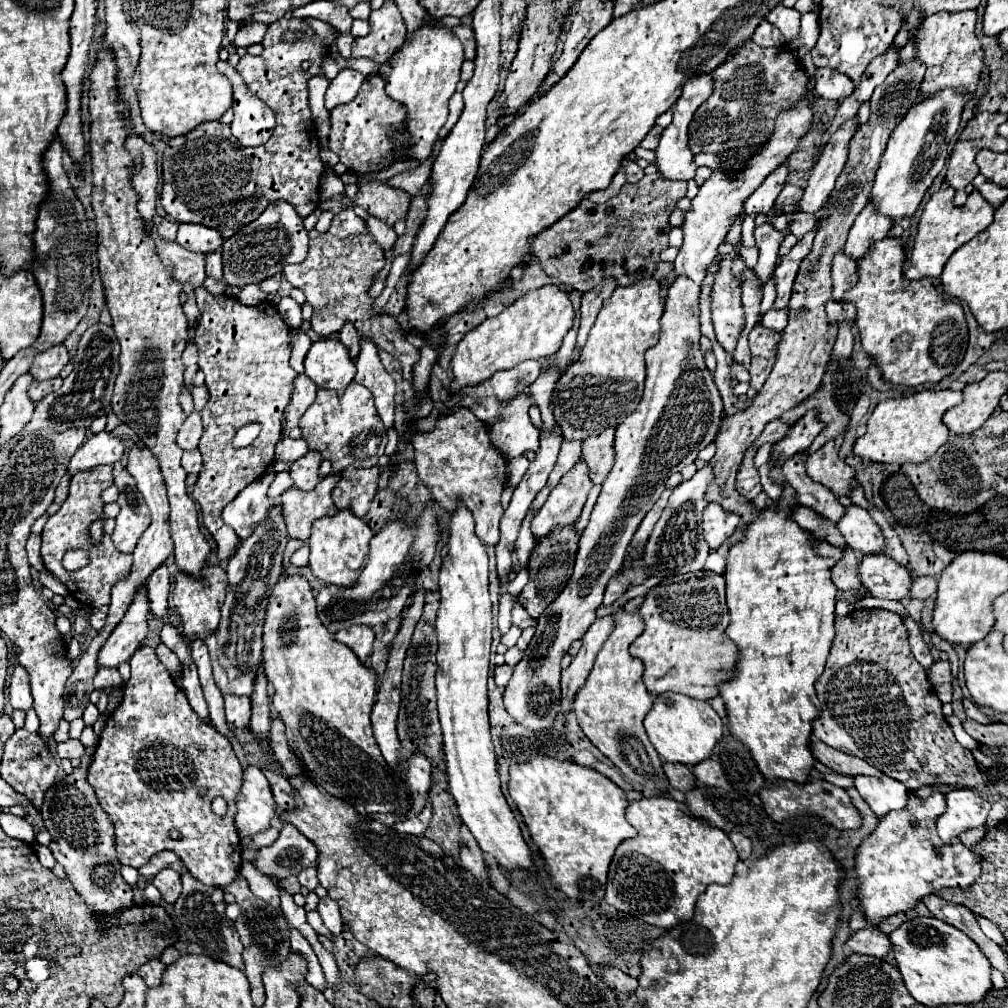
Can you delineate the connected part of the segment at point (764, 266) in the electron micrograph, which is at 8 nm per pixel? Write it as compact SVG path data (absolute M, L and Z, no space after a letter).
M761 224L755 226L755 240L757 240L757 248L759 248L759 262L753 268L755 278L759 280L759 288L763 288L767 284L767 280L773 274L775 268L775 260L779 256L779 246L785 240L785 236L789 234L789 228L785 230L777 230L771 224Z

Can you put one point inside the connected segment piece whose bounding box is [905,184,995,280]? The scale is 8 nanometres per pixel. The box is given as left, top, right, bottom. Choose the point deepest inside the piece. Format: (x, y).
(943, 227)

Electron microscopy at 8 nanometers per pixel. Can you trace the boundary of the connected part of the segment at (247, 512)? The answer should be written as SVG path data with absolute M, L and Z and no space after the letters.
M267 472L265 476L257 478L249 486L245 486L235 500L231 500L223 508L223 522L231 526L239 538L247 538L255 528L255 522L263 522L267 518L267 510L275 504L267 496L267 488L273 480L275 472Z

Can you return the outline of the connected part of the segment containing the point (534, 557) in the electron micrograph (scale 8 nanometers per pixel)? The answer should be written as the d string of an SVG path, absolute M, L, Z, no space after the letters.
M557 528L551 534L547 534L545 538L537 540L535 550L529 558L529 582L523 588L523 592L519 594L519 604L533 616L539 618L541 612L551 604L551 596L555 592L559 592L569 576L571 576L571 568L575 564L575 550L577 550L577 540L579 536L575 534L575 528Z

